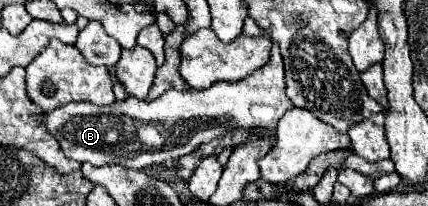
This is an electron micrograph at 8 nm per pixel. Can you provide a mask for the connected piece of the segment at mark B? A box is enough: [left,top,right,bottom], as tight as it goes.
[42,43,294,169]

